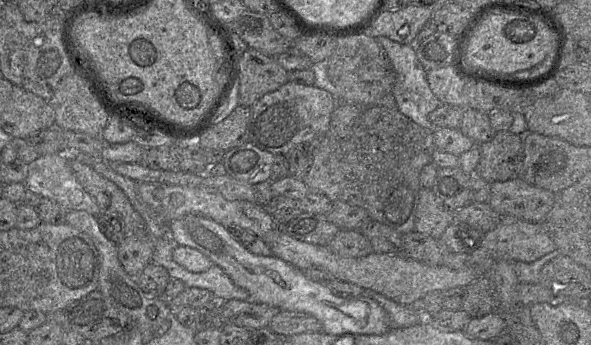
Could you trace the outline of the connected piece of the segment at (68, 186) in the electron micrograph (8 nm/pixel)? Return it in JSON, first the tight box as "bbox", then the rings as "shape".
{"bbox":[24,153,101,216],"shape":[[[66,153],[40,155],[29,163],[24,184],[27,189],[57,201],[67,210],[84,210],[101,216],[97,203],[76,178]]]}

